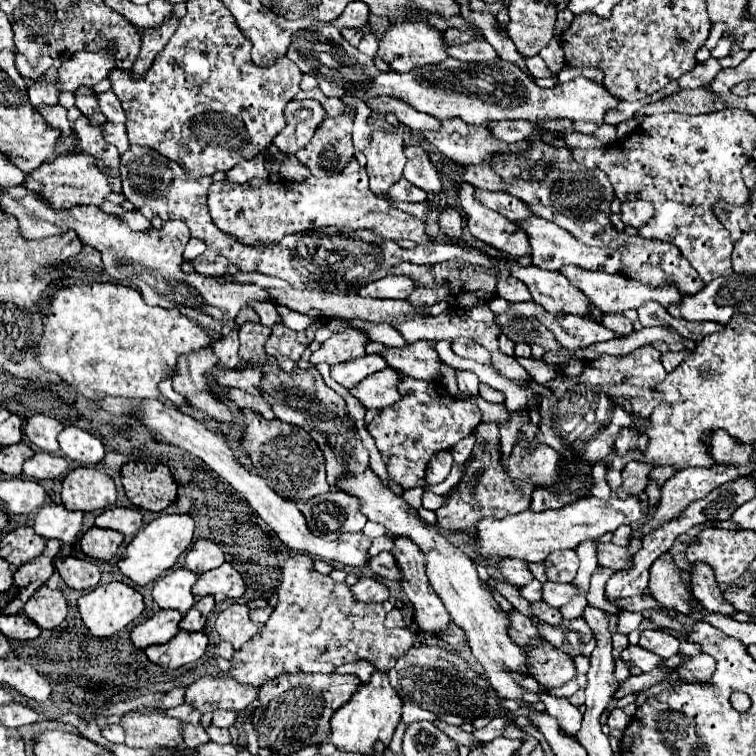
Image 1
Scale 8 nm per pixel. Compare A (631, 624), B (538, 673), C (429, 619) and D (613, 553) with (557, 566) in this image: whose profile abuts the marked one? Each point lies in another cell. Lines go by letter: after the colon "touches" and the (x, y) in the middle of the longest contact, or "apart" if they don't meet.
A: apart
B: apart
C: apart
D: apart

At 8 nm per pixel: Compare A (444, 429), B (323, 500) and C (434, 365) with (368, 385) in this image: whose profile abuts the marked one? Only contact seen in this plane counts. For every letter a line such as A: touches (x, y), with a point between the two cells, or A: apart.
A: touches (399, 391)
B: apart
C: touches (397, 370)

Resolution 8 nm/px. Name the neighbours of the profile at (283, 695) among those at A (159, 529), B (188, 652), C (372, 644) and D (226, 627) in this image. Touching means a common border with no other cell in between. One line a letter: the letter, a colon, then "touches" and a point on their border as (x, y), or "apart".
A: apart
B: apart
C: touches (296, 673)
D: apart

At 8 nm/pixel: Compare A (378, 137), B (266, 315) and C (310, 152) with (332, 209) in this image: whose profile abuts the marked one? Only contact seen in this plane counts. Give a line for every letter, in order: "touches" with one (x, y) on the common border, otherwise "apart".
A: touches (369, 184)
B: apart
C: touches (332, 175)

